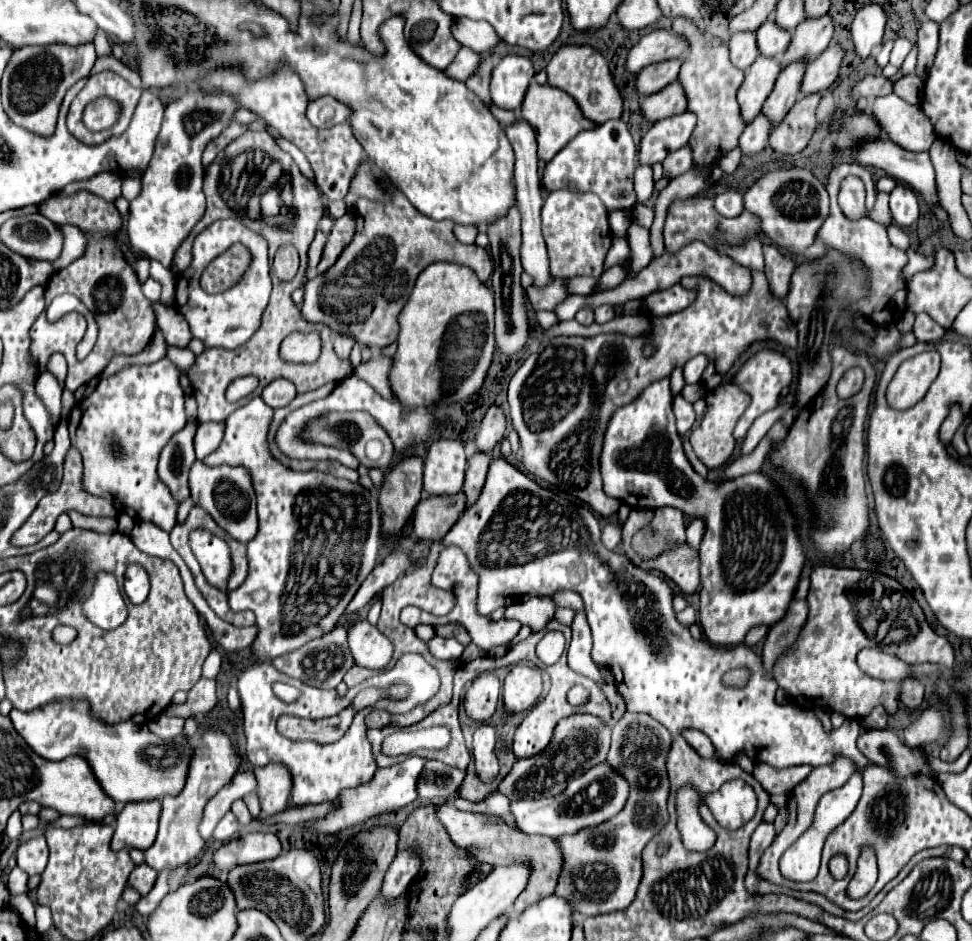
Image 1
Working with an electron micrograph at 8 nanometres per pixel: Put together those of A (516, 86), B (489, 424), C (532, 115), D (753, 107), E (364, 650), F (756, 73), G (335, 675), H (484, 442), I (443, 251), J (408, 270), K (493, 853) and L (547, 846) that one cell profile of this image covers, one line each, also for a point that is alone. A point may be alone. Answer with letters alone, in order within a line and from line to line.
A
B H
C
D F
E
G
I J
K L

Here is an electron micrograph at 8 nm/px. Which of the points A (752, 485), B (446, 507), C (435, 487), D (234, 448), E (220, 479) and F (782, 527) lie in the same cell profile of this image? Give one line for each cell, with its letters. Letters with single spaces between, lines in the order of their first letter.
A F
B
C
D
E

